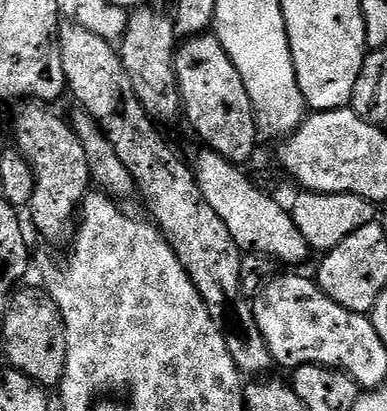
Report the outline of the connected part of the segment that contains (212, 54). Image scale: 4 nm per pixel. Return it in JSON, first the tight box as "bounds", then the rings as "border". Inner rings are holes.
{"bounds":[175,33,261,164],"border":[[[214,33],[198,34],[184,41],[175,52],[175,71],[179,77],[183,114],[199,133],[206,149],[216,150],[230,162],[247,164],[255,154],[261,131],[249,92],[245,92],[245,80],[241,80],[237,64],[229,60],[229,52],[225,52]]]}

